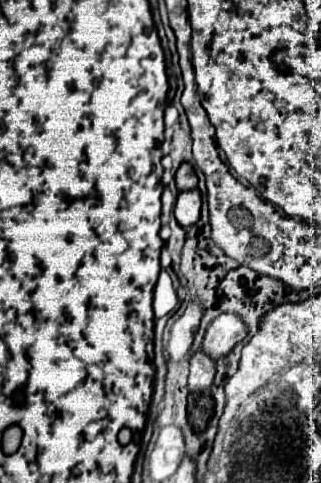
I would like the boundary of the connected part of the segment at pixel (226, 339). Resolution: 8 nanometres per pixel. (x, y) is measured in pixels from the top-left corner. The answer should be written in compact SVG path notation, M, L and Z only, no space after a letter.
M231 313L219 315L207 327L201 351L211 359L225 357L239 341L245 339L245 335L247 335L245 323L237 315L231 315Z

